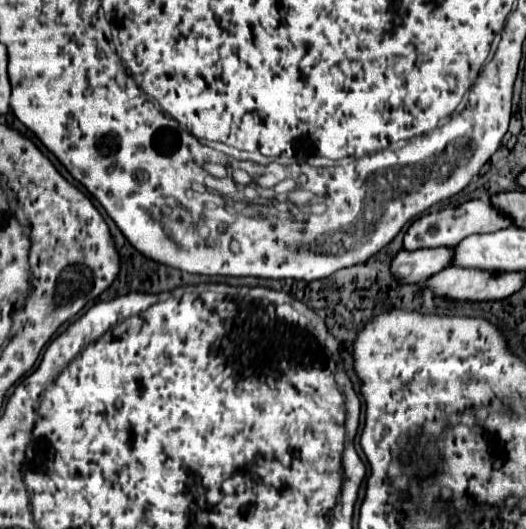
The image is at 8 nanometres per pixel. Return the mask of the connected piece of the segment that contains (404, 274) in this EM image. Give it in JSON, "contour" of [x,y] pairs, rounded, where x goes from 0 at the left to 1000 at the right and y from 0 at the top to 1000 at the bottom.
{"contour":[[[819,469],[819,473],[759,473],[751,488],[743,491],[740,507],[762,533],[778,537],[800,537],[808,526],[819,526],[823,518],[838,514],[846,503],[854,503],[857,491],[857,469]]]}

